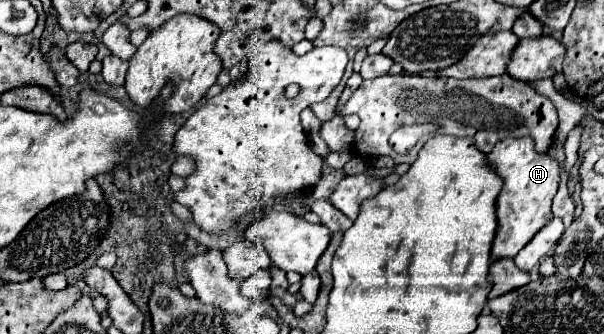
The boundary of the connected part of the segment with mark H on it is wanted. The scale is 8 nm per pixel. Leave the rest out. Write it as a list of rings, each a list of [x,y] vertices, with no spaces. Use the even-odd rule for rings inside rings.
[[[531,137],[501,139],[487,159],[505,181],[497,199],[499,231],[493,241],[491,257],[515,257],[533,239],[533,235],[553,219],[551,201],[559,189],[559,161],[549,153],[535,151],[535,141]]]

